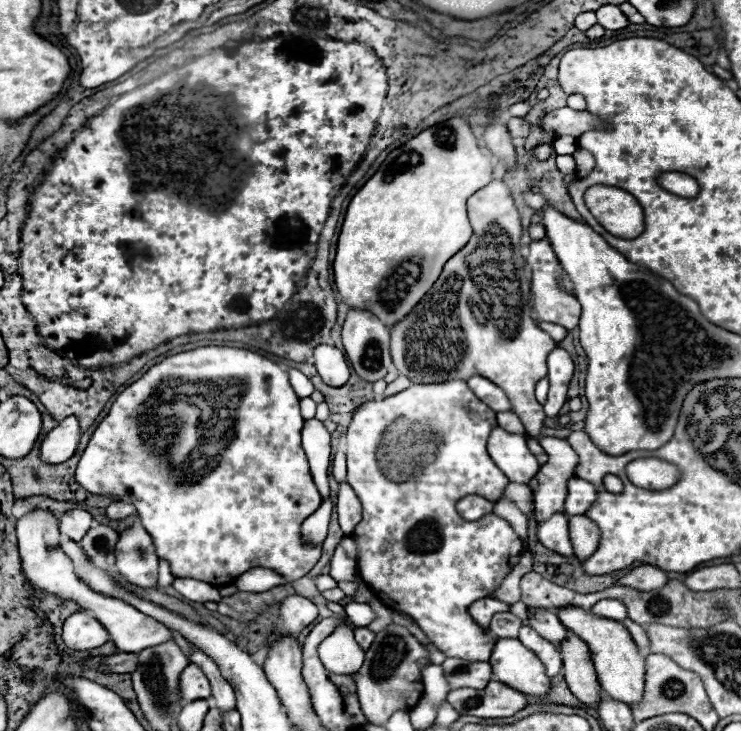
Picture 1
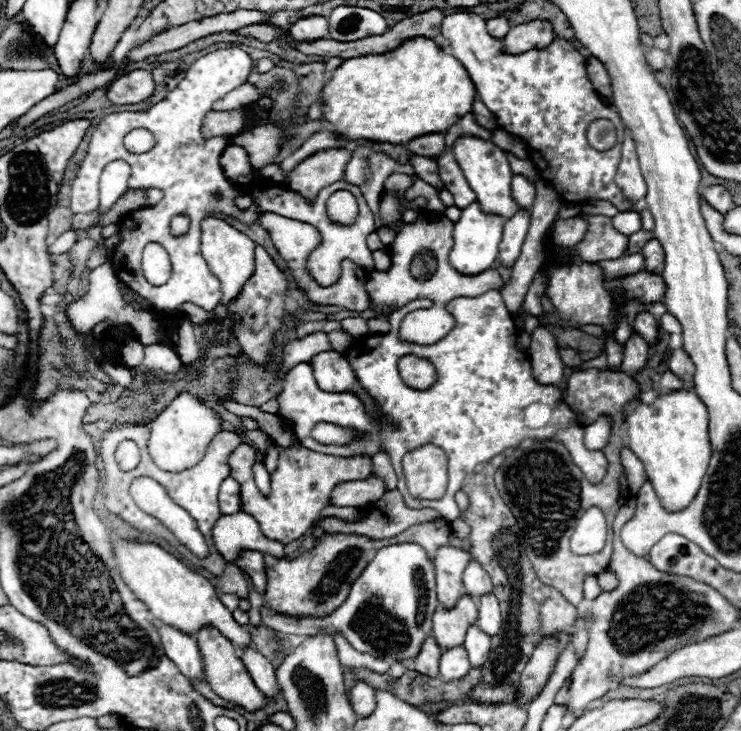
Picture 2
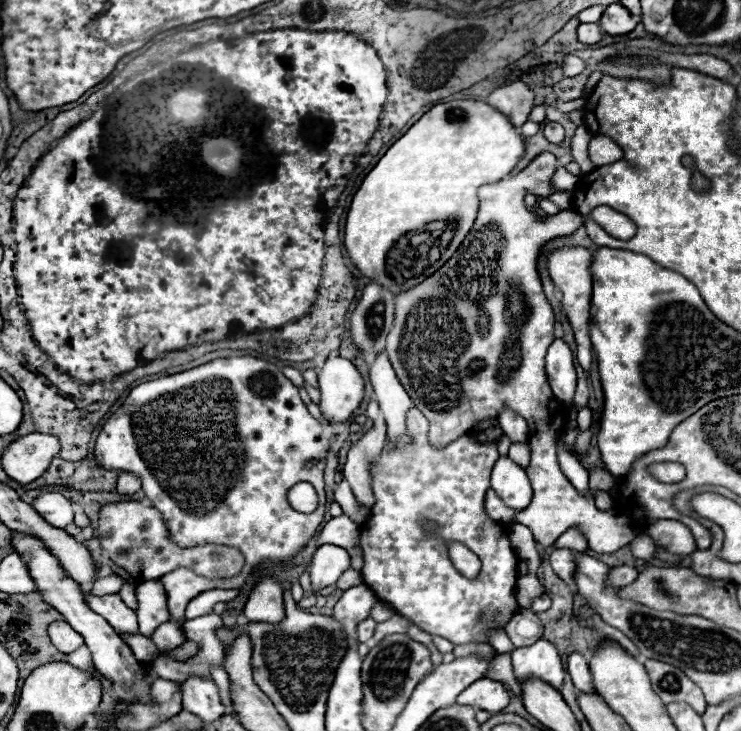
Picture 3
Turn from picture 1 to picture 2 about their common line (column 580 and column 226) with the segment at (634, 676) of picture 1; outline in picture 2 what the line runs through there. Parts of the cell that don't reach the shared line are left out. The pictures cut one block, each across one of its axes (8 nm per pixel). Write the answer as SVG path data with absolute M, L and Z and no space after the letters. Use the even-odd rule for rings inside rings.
M116 540L114 550L116 550L116 564L120 566L120 576L124 578L124 582L128 582L128 586L132 586L132 592L148 606L154 620L170 624L190 636L198 634L200 628L204 626L214 626L238 650L252 646L252 636L244 630L244 626L234 622L232 614L218 600L214 586L204 576L188 570L178 558L168 554L164 548L156 544Z

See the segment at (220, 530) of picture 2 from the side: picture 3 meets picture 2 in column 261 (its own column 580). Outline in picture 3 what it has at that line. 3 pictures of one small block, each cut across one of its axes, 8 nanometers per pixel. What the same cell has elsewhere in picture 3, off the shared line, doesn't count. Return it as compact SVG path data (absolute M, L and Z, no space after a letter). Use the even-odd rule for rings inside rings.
M572 528L572 530L564 532L564 534L556 540L554 548L568 548L568 550L586 552L586 550L588 550L588 540L586 540L586 536L584 536L578 528Z

